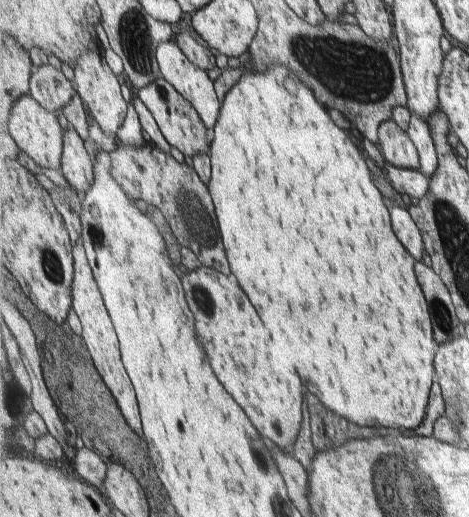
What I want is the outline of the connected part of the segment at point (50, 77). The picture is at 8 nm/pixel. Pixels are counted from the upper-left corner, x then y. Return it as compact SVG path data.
M43 64L35 66L31 74L29 92L30 96L33 96L44 108L55 113L59 108L63 110L78 91L61 70L50 64Z

